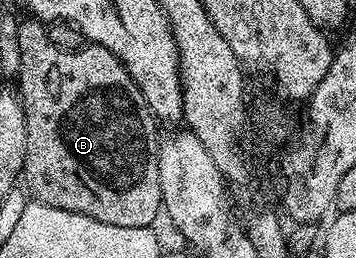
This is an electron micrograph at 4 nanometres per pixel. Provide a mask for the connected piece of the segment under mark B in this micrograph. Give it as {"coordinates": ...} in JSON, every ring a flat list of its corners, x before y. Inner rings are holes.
{"coordinates":[[33,17,23,18,18,23,19,47,20,47,20,69,16,76,18,88,17,94,22,100,22,108,26,113,28,121,28,149,24,153,24,165,22,175,24,183,30,186,30,191,35,200,56,209,68,209,72,213,80,213,84,217,92,217,96,221,104,221,104,225,120,225,121,227,154,227,159,215,163,214,162,194,160,193,160,157,158,156,158,145,160,134,154,126,156,120,154,112,146,103,142,90,136,85,134,78,128,73,128,69,108,49,104,49,98,43,82,45,75,51,65,51,57,47,50,40,50,35,45,26]]}

